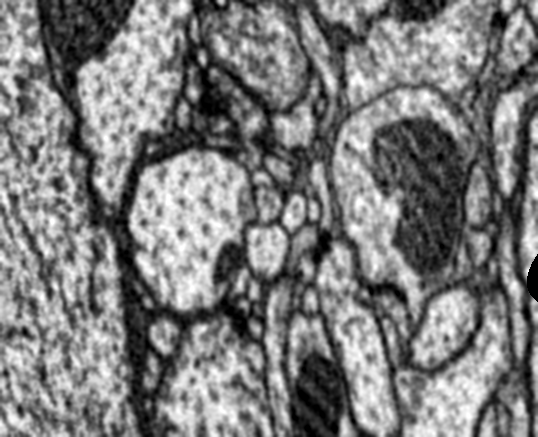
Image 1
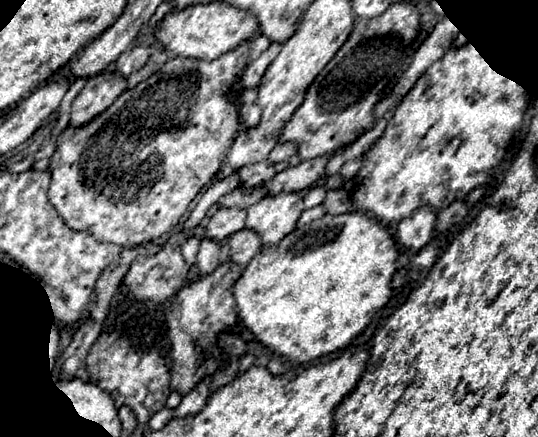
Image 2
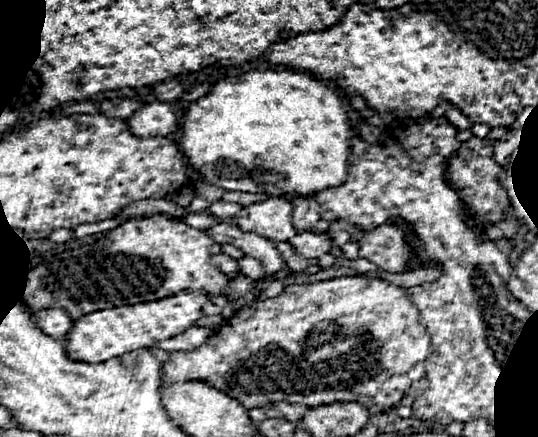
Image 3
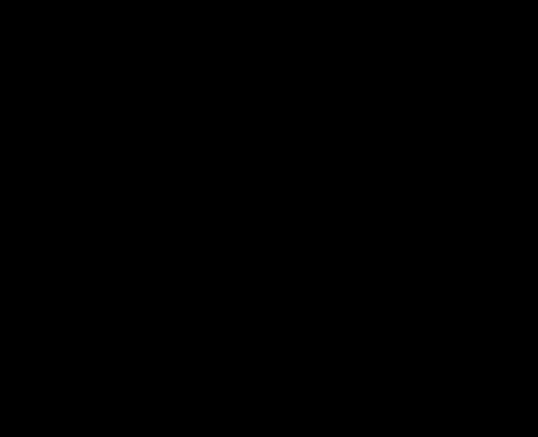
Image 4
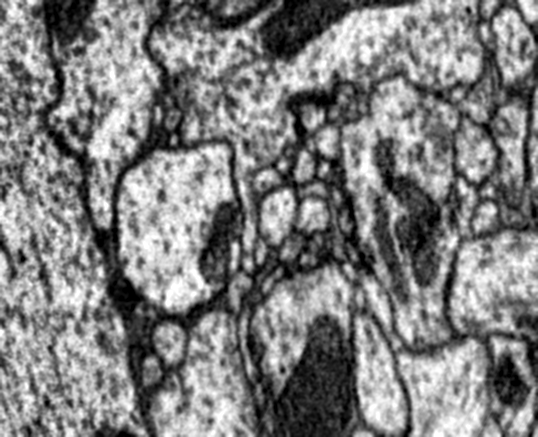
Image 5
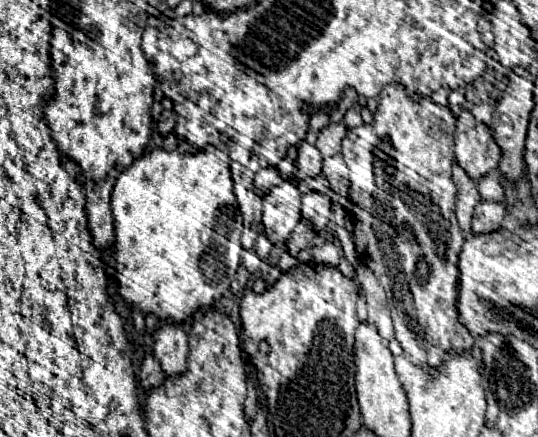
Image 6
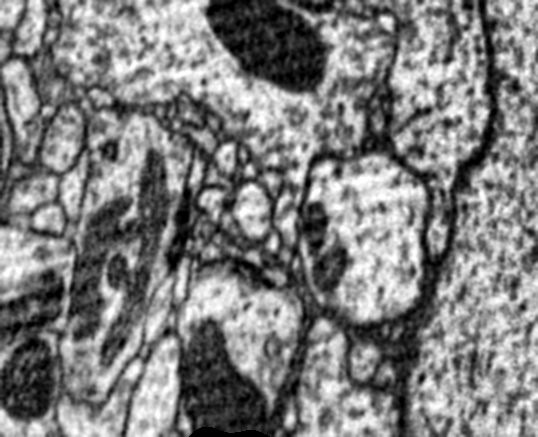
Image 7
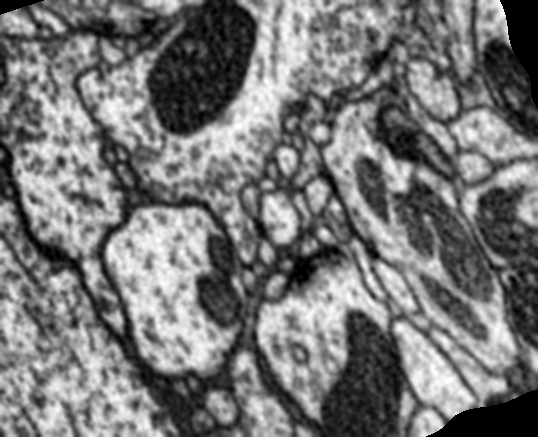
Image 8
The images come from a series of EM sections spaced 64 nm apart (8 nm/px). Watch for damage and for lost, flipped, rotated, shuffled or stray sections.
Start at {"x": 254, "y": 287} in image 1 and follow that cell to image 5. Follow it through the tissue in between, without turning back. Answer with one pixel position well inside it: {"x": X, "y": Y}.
{"x": 262, "y": 251}

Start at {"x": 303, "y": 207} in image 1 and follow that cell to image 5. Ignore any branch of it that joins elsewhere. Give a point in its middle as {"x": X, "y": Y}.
{"x": 304, "y": 168}

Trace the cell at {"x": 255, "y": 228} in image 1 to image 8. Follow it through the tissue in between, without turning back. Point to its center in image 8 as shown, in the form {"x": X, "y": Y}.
{"x": 280, "y": 223}

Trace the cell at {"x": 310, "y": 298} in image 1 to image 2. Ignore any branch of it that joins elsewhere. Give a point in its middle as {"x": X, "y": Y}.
{"x": 282, "y": 151}

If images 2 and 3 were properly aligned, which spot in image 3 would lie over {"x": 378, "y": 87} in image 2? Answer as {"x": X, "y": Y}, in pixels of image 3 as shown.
{"x": 102, "y": 253}

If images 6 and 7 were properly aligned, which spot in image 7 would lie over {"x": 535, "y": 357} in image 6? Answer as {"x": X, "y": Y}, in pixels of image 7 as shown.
{"x": 2, "y": 357}

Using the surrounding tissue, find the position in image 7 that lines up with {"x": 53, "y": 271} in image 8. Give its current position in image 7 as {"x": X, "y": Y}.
{"x": 480, "y": 189}

